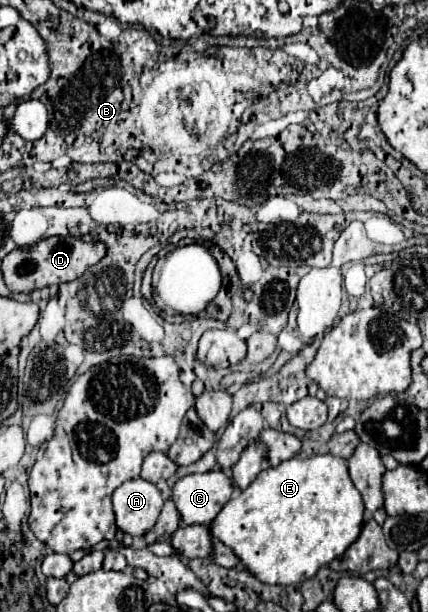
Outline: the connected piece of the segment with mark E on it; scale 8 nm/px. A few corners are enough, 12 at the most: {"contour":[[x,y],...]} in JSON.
{"contour":[[327,453],[261,471],[211,521],[285,587],[359,537],[365,507]]}

